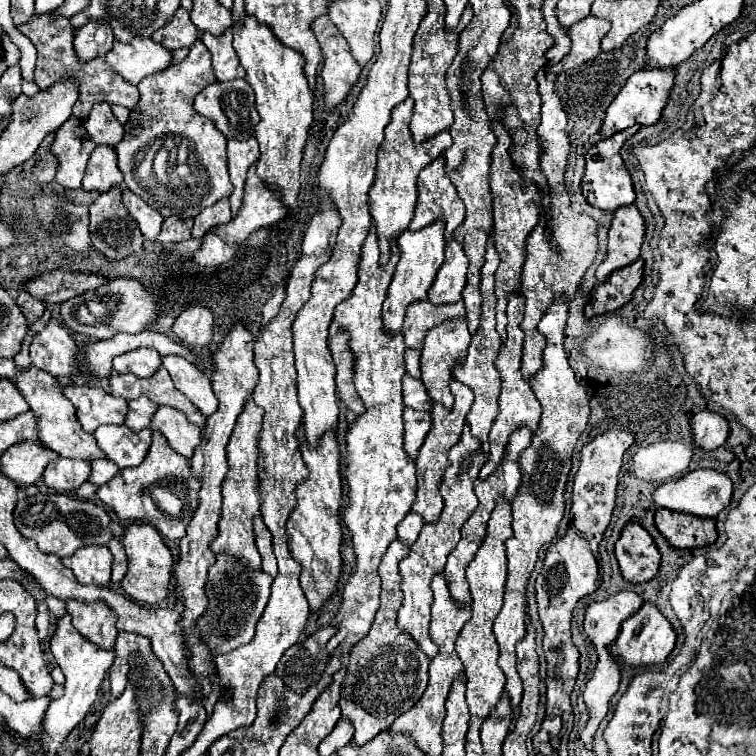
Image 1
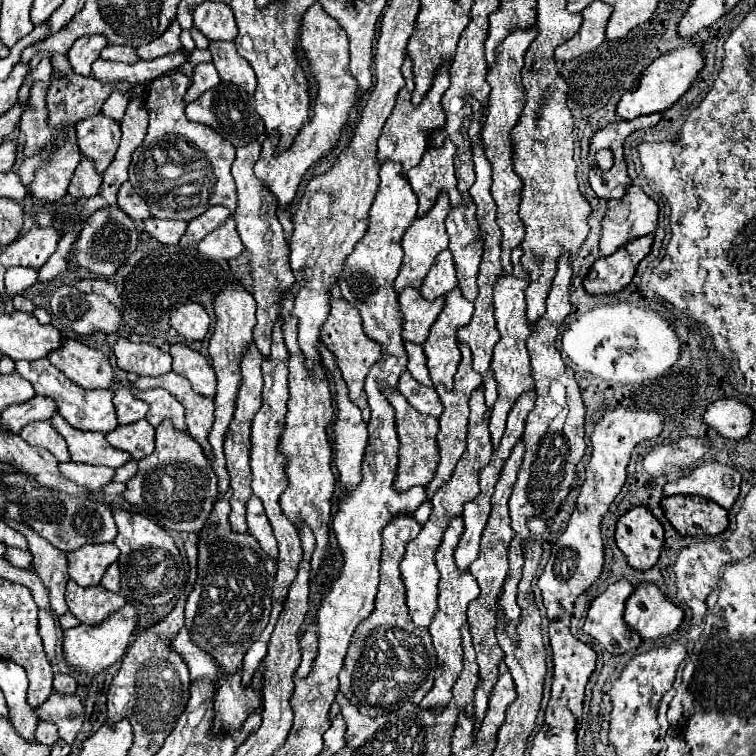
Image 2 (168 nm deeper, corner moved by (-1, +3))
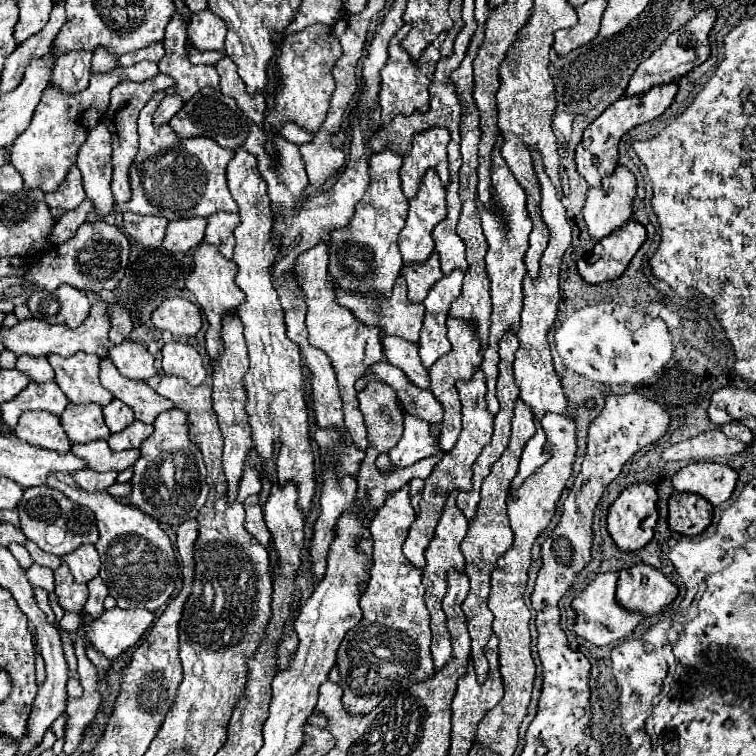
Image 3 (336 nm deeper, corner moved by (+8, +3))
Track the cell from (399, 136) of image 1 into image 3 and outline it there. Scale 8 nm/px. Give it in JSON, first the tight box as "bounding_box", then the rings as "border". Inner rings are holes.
{"bounding_box":[378,24,446,126],"border":[[[404,24],[394,34],[394,38],[390,40],[390,48],[388,48],[388,54],[390,54],[388,62],[382,68],[382,72],[380,72],[380,94],[378,94],[380,110],[382,110],[382,122],[380,122],[380,126],[390,124],[392,118],[398,116],[398,114],[410,116],[414,112],[422,112],[424,114],[428,110],[428,98],[430,98],[428,96],[428,86],[432,84],[436,64],[440,60],[440,44],[446,38],[446,32],[440,32],[440,36],[422,52],[422,56],[418,60],[412,60],[410,54],[400,46],[400,42],[408,34],[408,30],[410,30],[410,24]]]}

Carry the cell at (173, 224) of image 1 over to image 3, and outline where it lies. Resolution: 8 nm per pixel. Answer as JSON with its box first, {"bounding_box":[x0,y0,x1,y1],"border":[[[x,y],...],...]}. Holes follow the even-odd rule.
{"bounding_box":[124,212,168,248],"border":[[[124,212],[124,230],[144,248],[160,248],[162,238],[168,226],[168,220],[162,216],[140,216],[134,212]]]}

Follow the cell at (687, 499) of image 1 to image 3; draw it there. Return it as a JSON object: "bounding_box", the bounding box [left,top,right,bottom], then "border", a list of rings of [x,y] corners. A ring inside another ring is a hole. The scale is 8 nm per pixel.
{"bounding_box":[674,462,736,504],"border":[[[694,462],[684,466],[674,478],[678,492],[694,492],[704,496],[710,504],[726,502],[736,486],[736,472],[730,466],[714,462]]]}

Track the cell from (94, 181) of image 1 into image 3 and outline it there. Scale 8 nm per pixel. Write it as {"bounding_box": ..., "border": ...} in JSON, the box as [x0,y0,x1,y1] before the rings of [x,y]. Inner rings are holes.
{"bounding_box":[46,166,86,212],"border":[[[76,166],[70,168],[70,174],[66,176],[66,180],[56,188],[56,192],[46,194],[46,204],[50,208],[56,210],[64,210],[70,212],[74,210],[82,200],[86,198],[84,188],[82,188],[82,174]]]}

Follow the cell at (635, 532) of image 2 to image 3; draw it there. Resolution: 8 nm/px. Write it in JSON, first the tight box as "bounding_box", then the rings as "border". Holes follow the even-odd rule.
{"bounding_box":[608,482,658,552],"border":[[[648,482],[630,484],[628,488],[622,490],[622,494],[616,498],[616,502],[610,506],[610,512],[608,512],[608,532],[612,534],[618,548],[634,552],[644,548],[652,540],[654,526],[658,520],[656,506],[658,506],[658,490],[654,484],[648,484]]]}

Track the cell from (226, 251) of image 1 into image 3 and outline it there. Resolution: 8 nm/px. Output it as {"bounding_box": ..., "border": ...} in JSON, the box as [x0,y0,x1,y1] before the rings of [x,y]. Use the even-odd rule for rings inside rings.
{"bounding_box":[206,212,238,258],"border":[[[216,212],[214,216],[208,216],[206,226],[206,242],[216,244],[220,252],[226,258],[232,258],[234,252],[234,228],[238,226],[238,214],[228,212]]]}

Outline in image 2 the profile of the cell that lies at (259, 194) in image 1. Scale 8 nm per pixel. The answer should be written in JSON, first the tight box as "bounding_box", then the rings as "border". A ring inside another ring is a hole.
{"bounding_box":[253,2,359,208],"border":[[[317,2],[303,16],[299,44],[305,50],[305,56],[311,64],[311,72],[315,74],[317,84],[319,84],[313,118],[309,120],[309,124],[305,124],[299,130],[293,144],[281,154],[275,154],[277,136],[275,134],[267,136],[265,142],[263,142],[261,156],[259,156],[259,160],[253,168],[255,176],[277,198],[279,208],[287,208],[291,204],[291,200],[297,194],[297,186],[299,186],[305,170],[311,164],[315,164],[319,158],[323,158],[337,144],[341,128],[345,126],[349,110],[355,106],[357,92],[359,92],[359,84],[353,80],[353,76],[349,72],[349,40],[347,40],[347,34],[343,32],[343,28],[331,16],[327,16],[321,10],[321,6]]]}

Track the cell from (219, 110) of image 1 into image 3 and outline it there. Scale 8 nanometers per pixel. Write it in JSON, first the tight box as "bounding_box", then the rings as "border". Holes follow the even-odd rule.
{"bounding_box":[168,88,248,150],"border":[[[202,88],[198,94],[194,94],[194,98],[190,98],[182,106],[180,112],[172,116],[168,124],[178,134],[178,138],[206,136],[218,142],[222,148],[230,148],[230,150],[236,150],[248,136],[248,118],[242,114],[236,102],[230,96],[224,96],[218,88]]]}

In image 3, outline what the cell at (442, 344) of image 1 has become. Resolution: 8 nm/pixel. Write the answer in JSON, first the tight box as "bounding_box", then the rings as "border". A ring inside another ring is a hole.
{"bounding_box":[420,268,464,368],"border":[[[458,268],[448,276],[442,276],[434,288],[430,288],[426,300],[422,302],[426,308],[424,326],[420,332],[420,356],[422,364],[430,368],[440,356],[450,352],[450,342],[446,338],[446,316],[450,302],[458,298],[462,290],[464,272]]]}

